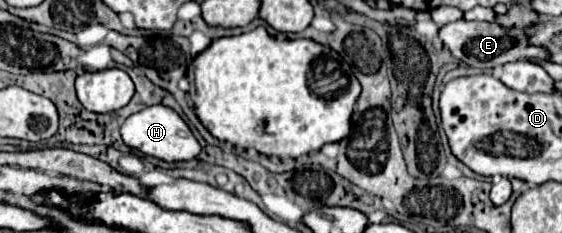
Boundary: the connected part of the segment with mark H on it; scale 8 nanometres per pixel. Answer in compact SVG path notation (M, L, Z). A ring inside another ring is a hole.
M163 104L147 106L147 108L139 110L137 114L131 114L121 126L121 136L129 148L139 150L145 156L155 156L155 158L161 158L167 162L193 160L201 152L201 146L199 146L197 138L193 136L193 132L189 130L189 126L185 124L185 120L175 110L171 110Z

